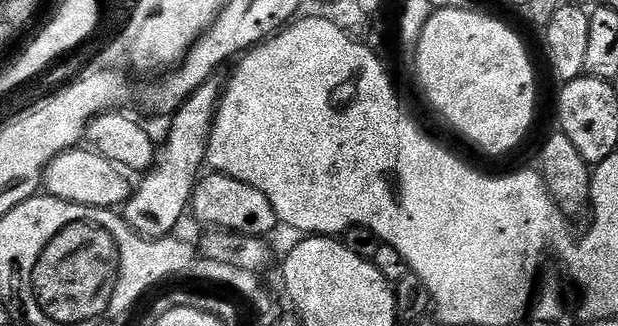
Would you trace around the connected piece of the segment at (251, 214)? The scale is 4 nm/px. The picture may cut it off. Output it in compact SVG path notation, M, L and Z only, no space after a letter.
M208 173L198 181L190 207L192 216L194 214L199 221L209 225L207 227L236 234L267 238L280 225L269 196L263 194L261 188L221 173Z

